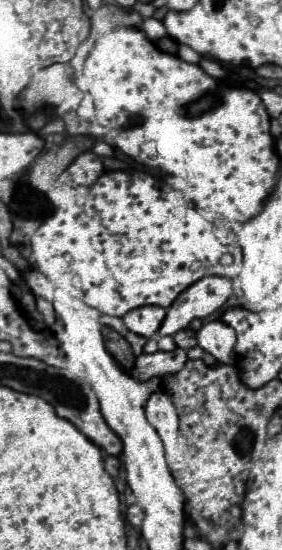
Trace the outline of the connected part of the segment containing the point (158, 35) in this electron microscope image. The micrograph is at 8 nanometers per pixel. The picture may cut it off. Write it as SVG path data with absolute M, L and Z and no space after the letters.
M153 17L144 20L142 30L151 41L157 41L168 36L163 22Z

